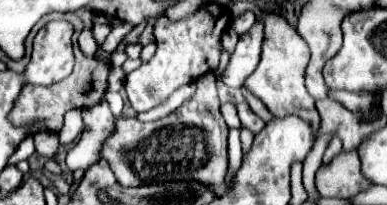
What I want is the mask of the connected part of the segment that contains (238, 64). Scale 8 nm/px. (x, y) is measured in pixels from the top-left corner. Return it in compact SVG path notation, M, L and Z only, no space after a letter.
M256 21L246 33L240 35L236 51L232 53L230 63L222 77L222 81L228 87L242 87L244 79L258 67L262 41L264 41L264 23L262 21Z

